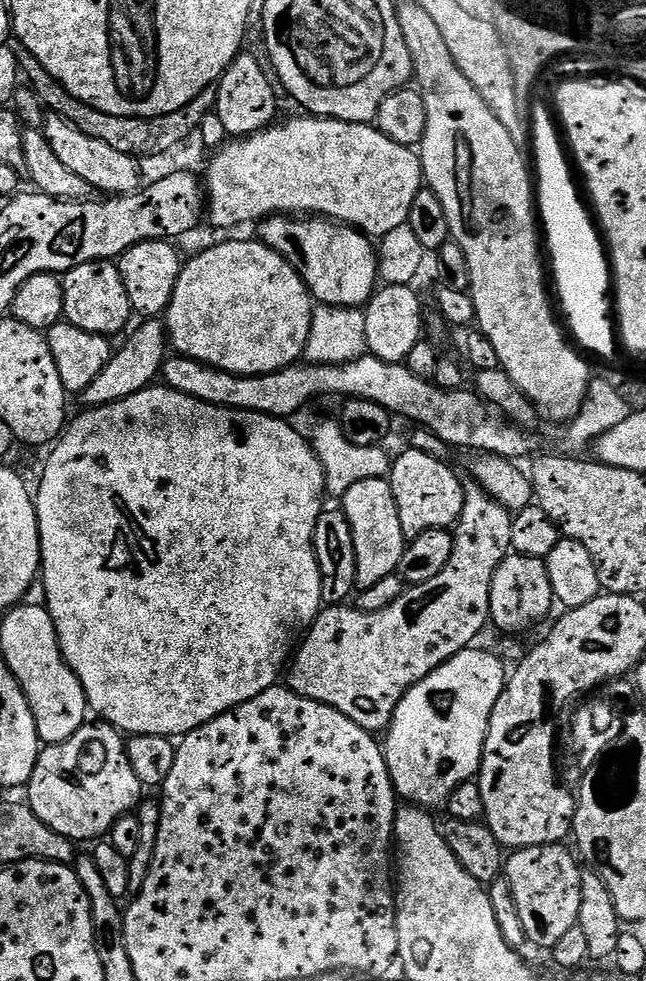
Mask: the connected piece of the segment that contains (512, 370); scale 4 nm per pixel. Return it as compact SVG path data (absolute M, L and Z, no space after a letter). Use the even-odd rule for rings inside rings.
M414 2L401 3L396 17L402 38L410 50L415 87L422 94L422 102L426 102L426 134L418 146L420 166L424 169L427 187L438 194L438 202L442 202L442 210L446 210L451 239L462 246L462 254L466 254L466 266L470 266L468 286L479 331L497 351L500 368L507 372L533 405L537 404L556 420L571 421L584 403L590 374L588 364L583 360L585 357L571 343L568 345L564 341L548 305L548 292L544 289L546 268L540 265L542 244L536 241L538 216L534 211L534 176L528 173L528 164L520 153L523 152L521 145L506 134L506 126L498 122L482 94L474 90L470 78L458 70L454 54L450 54L450 46L446 46L446 38L442 38L442 30L438 30L434 18Z

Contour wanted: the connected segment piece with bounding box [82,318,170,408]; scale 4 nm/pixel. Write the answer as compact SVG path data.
M148 318L135 333L129 335L124 348L119 349L113 355L112 361L94 378L91 386L82 394L82 400L88 408L101 408L103 404L113 404L119 400L125 400L133 396L135 392L141 392L153 383L152 380L161 375L164 361L170 352L170 341L165 321L160 318Z

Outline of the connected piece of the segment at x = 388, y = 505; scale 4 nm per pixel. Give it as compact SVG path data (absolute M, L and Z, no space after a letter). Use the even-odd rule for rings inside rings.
M387 479L358 482L342 497L342 511L352 523L354 554L356 555L356 586L363 590L382 582L399 569L404 553L406 537L402 522L398 522L398 506L394 502L394 490Z

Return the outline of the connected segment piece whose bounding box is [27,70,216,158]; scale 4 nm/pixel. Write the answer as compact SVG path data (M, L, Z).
M35 71L29 74L27 83L51 115L66 118L66 122L82 130L82 134L90 134L90 138L98 138L98 142L106 142L106 146L114 146L114 150L137 158L158 154L181 142L191 131L199 129L203 118L216 106L216 89L210 87L202 89L186 106L165 116L115 116L94 110L86 102L74 98L74 94L66 91L49 72Z

